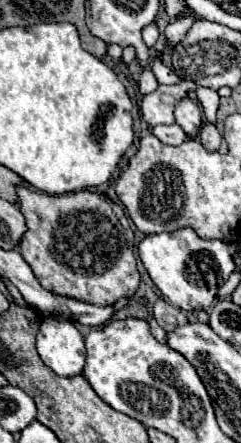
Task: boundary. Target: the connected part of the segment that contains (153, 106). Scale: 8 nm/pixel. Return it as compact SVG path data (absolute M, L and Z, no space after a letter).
M180 82L180 84L172 84L172 86L164 86L160 84L154 92L146 94L142 98L140 104L140 112L142 118L150 124L150 126L158 126L158 124L172 124L174 122L174 106L180 98L184 98L188 94L188 82Z

